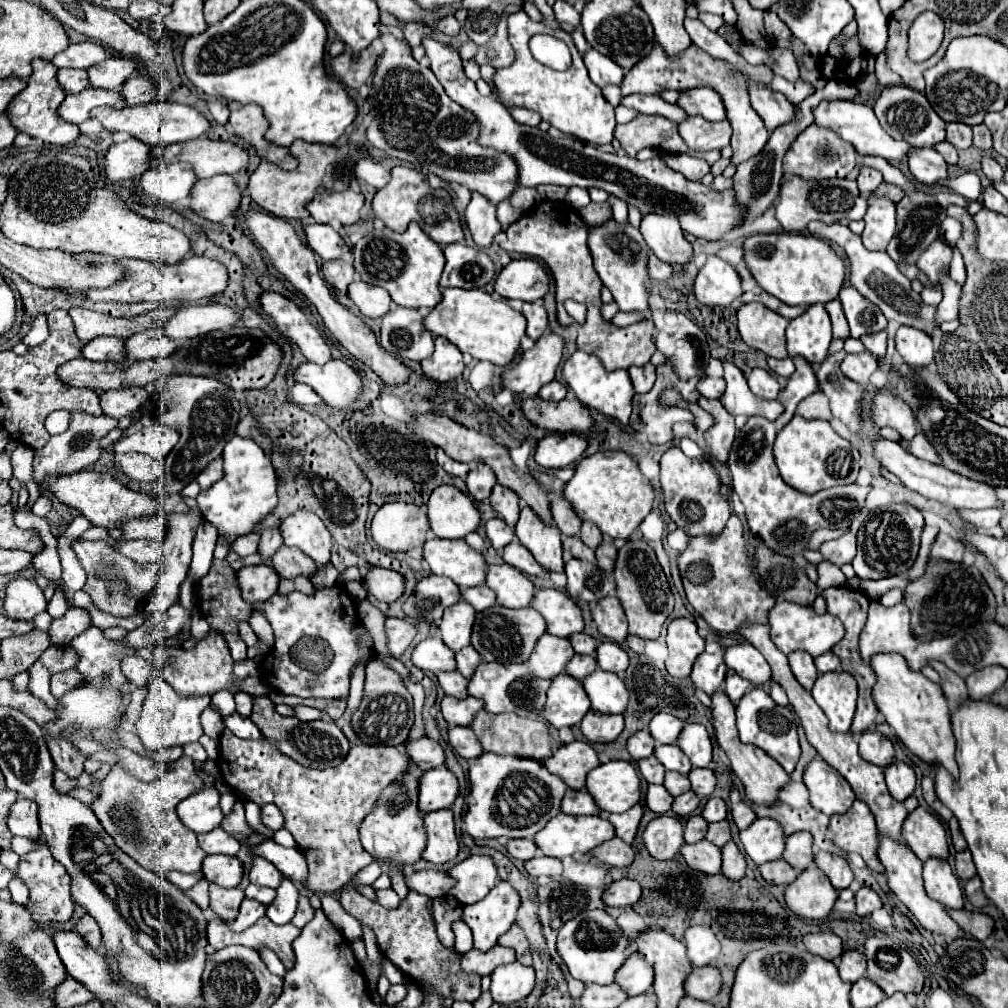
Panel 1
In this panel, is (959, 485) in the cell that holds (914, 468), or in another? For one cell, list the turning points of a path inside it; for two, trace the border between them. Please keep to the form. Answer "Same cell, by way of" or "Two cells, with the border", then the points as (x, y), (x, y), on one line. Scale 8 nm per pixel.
Same cell, by way of (937, 478)

